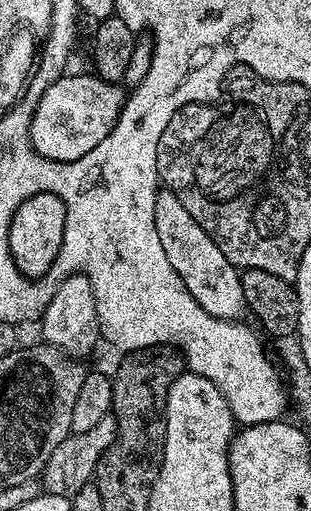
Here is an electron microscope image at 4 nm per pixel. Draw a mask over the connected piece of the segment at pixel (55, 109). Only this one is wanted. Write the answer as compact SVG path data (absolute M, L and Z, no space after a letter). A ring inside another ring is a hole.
M95 73L89 75L61 75L42 97L32 118L32 148L39 155L54 161L69 163L86 157L95 149L120 120L126 91L120 83L108 83Z

